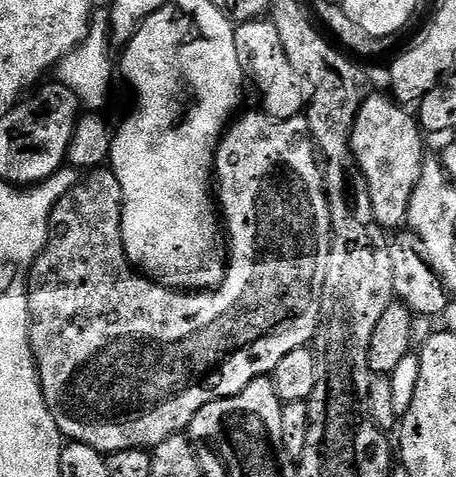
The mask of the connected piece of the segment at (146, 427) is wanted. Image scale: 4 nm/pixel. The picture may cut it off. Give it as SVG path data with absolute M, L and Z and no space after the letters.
M255 111L256 112L250 113L249 116L242 117L240 121L237 119L235 123L225 131L224 135L220 137L220 143L216 145L214 184L218 189L218 204L222 209L223 223L226 225L226 240L227 243L228 240L232 243L232 249L230 247L227 249L224 280L215 290L196 290L189 294L184 290L163 288L160 284L145 278L141 273L130 270L128 255L124 253L124 243L122 242L122 186L118 186L118 178L112 173L111 167L101 166L95 170L89 171L87 175L79 180L54 206L54 210L50 214L50 222L48 223L48 244L41 250L36 261L32 263L32 270L28 273L28 337L32 343L32 351L36 357L36 371L40 373L40 389L44 392L44 401L50 410L50 414L54 418L54 422L58 426L61 437L67 438L69 441L77 444L90 446L95 452L101 454L130 451L132 449L154 450L159 444L169 440L170 437L183 433L185 429L187 429L189 422L194 418L194 414L198 414L198 410L202 410L202 406L210 406L210 402L218 402L222 398L230 398L234 394L246 390L246 386L250 386L250 382L267 377L278 366L278 362L282 362L282 358L286 358L286 354L290 354L290 350L298 350L299 348L311 345L312 337L316 335L316 327L320 325L320 302L318 299L318 281L322 275L322 244L320 248L320 236L327 237L332 226L330 196L324 193L325 181L322 179L322 168L320 172L319 166L316 165L318 152L311 139L309 139L301 129L300 133L299 130L295 128L297 126L295 123L286 120L273 120L265 116L263 111Z

